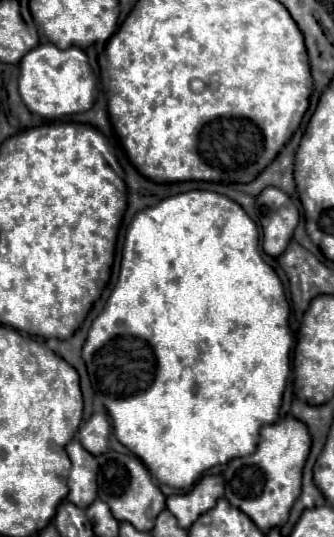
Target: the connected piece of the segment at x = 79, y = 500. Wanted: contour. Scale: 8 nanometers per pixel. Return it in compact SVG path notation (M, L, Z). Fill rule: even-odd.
M74 438L64 448L72 460L70 476L68 476L68 500L78 508L88 508L97 497L97 475L99 464L96 457L86 452L82 444Z

